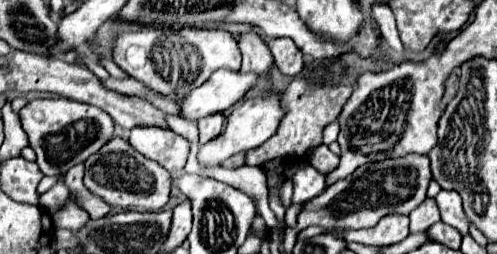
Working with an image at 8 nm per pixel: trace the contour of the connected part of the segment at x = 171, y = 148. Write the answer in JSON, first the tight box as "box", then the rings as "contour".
{"box":[129,126,191,174],"contour":[[[157,126],[131,128],[129,144],[147,158],[159,162],[171,174],[183,172],[191,146],[187,138],[175,134],[169,128],[157,128]]]}

